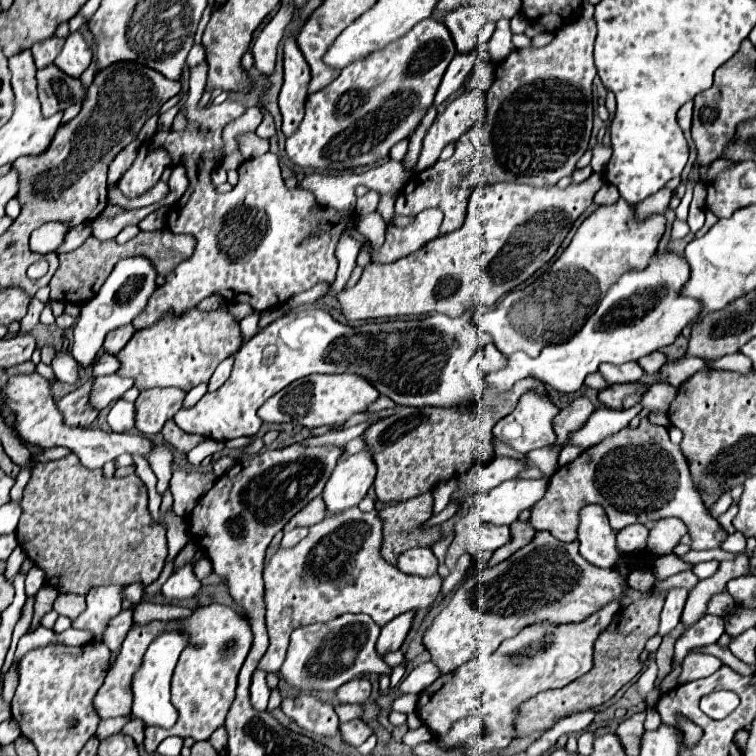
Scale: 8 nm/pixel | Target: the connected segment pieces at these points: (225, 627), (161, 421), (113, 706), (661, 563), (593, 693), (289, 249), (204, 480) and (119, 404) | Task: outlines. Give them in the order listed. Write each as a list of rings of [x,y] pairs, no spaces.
[[[223,604],[201,608],[201,612],[195,612],[191,618],[183,620],[183,624],[189,632],[189,646],[181,652],[171,680],[171,704],[175,706],[179,718],[171,728],[145,728],[145,750],[149,754],[153,754],[169,736],[193,738],[195,742],[209,740],[209,736],[225,724],[227,712],[235,700],[237,674],[253,644],[251,624],[233,608]]]
[[[151,388],[143,390],[135,400],[135,428],[143,434],[159,434],[167,420],[171,420],[185,398],[179,388]]]
[[[151,622],[145,626],[133,626],[121,646],[121,652],[113,664],[113,668],[109,670],[109,676],[105,678],[103,686],[99,688],[99,692],[93,698],[93,708],[99,714],[99,718],[107,719],[117,716],[123,716],[127,712],[127,694],[131,692],[129,688],[129,680],[133,678],[133,672],[137,670],[137,664],[141,664],[141,656],[149,644],[149,640],[153,640],[153,636],[157,636],[159,630],[163,628],[171,628],[171,622]]]
[[[671,553],[656,558],[653,573],[657,579],[663,580],[678,572],[691,570],[692,568],[693,565],[683,562],[677,555]]]
[[[651,592],[651,596],[635,600],[629,606],[621,608],[613,616],[611,624],[595,640],[595,656],[593,656],[591,672],[587,672],[585,676],[577,678],[573,684],[569,684],[561,690],[541,692],[541,694],[533,696],[531,700],[527,700],[521,706],[519,716],[517,716],[517,724],[515,724],[517,736],[525,736],[525,734],[531,734],[531,732],[543,732],[543,730],[551,728],[565,714],[583,712],[583,710],[601,706],[601,704],[609,702],[621,686],[631,682],[643,668],[643,662],[641,662],[639,654],[643,652],[645,642],[651,636],[657,634],[659,612],[663,608],[663,598],[665,596],[661,596],[659,592]]]
[[[207,62],[191,68],[189,96],[181,104],[181,110],[187,116],[187,128],[183,132],[155,132],[153,138],[141,144],[135,162],[119,182],[121,192],[135,198],[155,186],[165,168],[183,166],[187,170],[189,188],[181,196],[179,206],[175,204],[167,212],[167,228],[173,234],[191,234],[197,240],[193,254],[165,276],[165,284],[151,294],[141,316],[133,318],[131,324],[137,330],[155,324],[167,310],[181,314],[213,294],[219,294],[229,304],[247,302],[255,312],[263,312],[285,304],[291,296],[313,288],[317,282],[331,284],[339,266],[335,246],[343,232],[351,232],[361,244],[361,250],[369,248],[371,262],[379,264],[395,262],[437,238],[443,212],[439,208],[429,208],[419,212],[405,228],[387,226],[385,242],[379,250],[369,246],[367,238],[357,230],[357,215],[349,217],[321,206],[309,190],[285,188],[279,160],[271,152],[243,162],[239,166],[239,184],[231,192],[219,194],[211,184],[211,174],[219,166],[223,154],[223,146],[219,146],[219,142],[223,128],[229,124],[229,116],[223,118],[223,114],[237,114],[239,118],[247,108],[235,100],[227,100],[219,106],[199,106],[199,98],[207,84],[207,70]]]
[[[175,470],[171,478],[171,490],[175,492],[175,514],[189,516],[197,504],[197,500],[213,488],[217,476],[213,472],[185,472]]]
[[[117,400],[107,416],[107,422],[113,432],[127,432],[133,430],[133,404],[127,400]]]

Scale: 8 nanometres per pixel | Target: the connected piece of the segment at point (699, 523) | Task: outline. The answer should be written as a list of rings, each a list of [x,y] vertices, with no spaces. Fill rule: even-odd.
[[[645,418],[637,428],[627,426],[605,438],[601,444],[583,450],[583,454],[571,464],[561,466],[549,478],[549,486],[541,502],[533,506],[531,524],[535,530],[547,530],[561,542],[573,542],[577,538],[579,512],[587,504],[601,504],[615,532],[629,524],[647,526],[661,518],[677,516],[689,528],[693,550],[715,548],[727,536],[727,532],[701,504],[701,496],[697,496],[697,488],[691,480],[681,448],[669,440],[667,428],[655,428]]]

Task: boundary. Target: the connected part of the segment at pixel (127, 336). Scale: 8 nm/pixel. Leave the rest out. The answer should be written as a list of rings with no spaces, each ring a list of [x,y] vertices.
[[[131,324],[121,326],[121,328],[113,330],[113,332],[109,332],[109,334],[105,336],[105,352],[117,354],[117,352],[131,340],[133,334],[135,334],[135,328],[133,328]]]

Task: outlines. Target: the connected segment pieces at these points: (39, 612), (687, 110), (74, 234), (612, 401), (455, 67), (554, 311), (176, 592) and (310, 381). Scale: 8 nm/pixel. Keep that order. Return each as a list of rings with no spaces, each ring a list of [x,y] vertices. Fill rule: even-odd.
[[[43,586],[37,596],[35,596],[35,604],[33,604],[33,622],[31,622],[31,628],[29,632],[33,632],[37,626],[39,626],[39,618],[43,618],[49,610],[53,610],[53,602],[57,598],[57,590],[51,588],[51,586]]]
[[[687,102],[679,108],[679,114],[677,114],[677,122],[683,130],[689,130],[691,128],[691,112],[693,112],[693,102]]]
[[[91,223],[79,224],[70,230],[64,243],[56,249],[55,253],[60,255],[62,253],[70,252],[81,246],[90,236],[92,236]]]
[[[615,384],[615,386],[609,386],[607,390],[599,392],[599,402],[601,402],[601,406],[605,406],[609,410],[617,410],[621,406],[623,398],[631,392],[635,392],[635,384]]]
[[[478,44],[475,52],[471,52],[471,54],[457,54],[451,60],[451,64],[449,64],[449,68],[447,68],[447,72],[445,72],[443,80],[441,80],[441,86],[439,86],[437,94],[435,94],[435,106],[439,106],[443,100],[447,100],[453,92],[461,90],[461,86],[467,80],[471,68],[473,68],[473,62],[477,60],[479,50],[482,47],[487,47],[487,44]]]
[[[623,198],[611,206],[599,206],[583,220],[571,244],[547,272],[523,290],[507,292],[491,310],[477,310],[473,322],[493,338],[493,344],[501,354],[509,356],[523,350],[529,356],[537,356],[545,344],[569,340],[569,336],[573,336],[597,308],[601,296],[605,296],[605,292],[617,282],[621,272],[627,272],[629,268],[645,268],[657,250],[663,232],[663,214],[639,220],[635,208]],[[537,308],[543,308],[543,312],[537,312]]]
[[[189,562],[171,574],[171,578],[163,584],[161,592],[169,600],[185,600],[185,598],[193,598],[199,592],[199,588],[201,582],[193,572],[193,562]]]
[[[313,374],[307,378],[301,378],[281,392],[277,392],[273,398],[269,398],[261,408],[259,416],[263,422],[275,422],[275,424],[301,424],[305,428],[315,428],[323,424],[331,424],[333,428],[341,426],[349,416],[357,412],[365,412],[373,400],[377,400],[379,392],[367,382],[361,380],[361,376],[349,376],[349,374]]]

